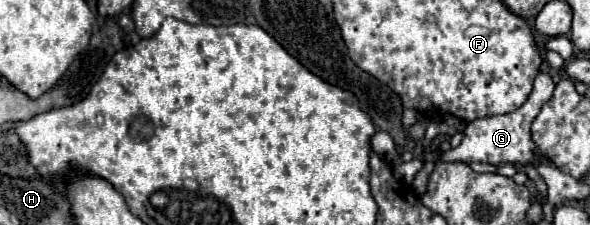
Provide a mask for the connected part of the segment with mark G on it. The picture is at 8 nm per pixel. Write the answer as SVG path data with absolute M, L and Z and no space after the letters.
M538 73L534 79L534 89L520 109L506 115L494 115L488 119L476 119L468 123L466 129L462 131L464 133L462 143L456 149L446 151L446 155L440 155L440 159L480 161L480 163L492 163L492 165L500 165L500 163L520 163L520 165L548 163L550 165L550 159L546 159L546 155L542 155L538 147L534 147L534 139L530 139L530 127L532 127L532 121L538 117L538 111L542 109L542 105L550 101L552 93L554 93L554 83L550 75Z

